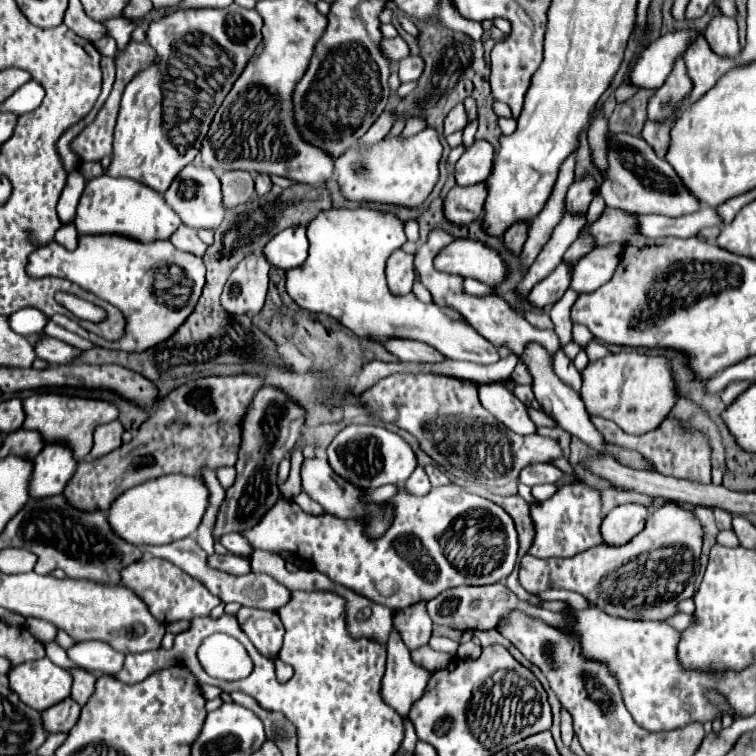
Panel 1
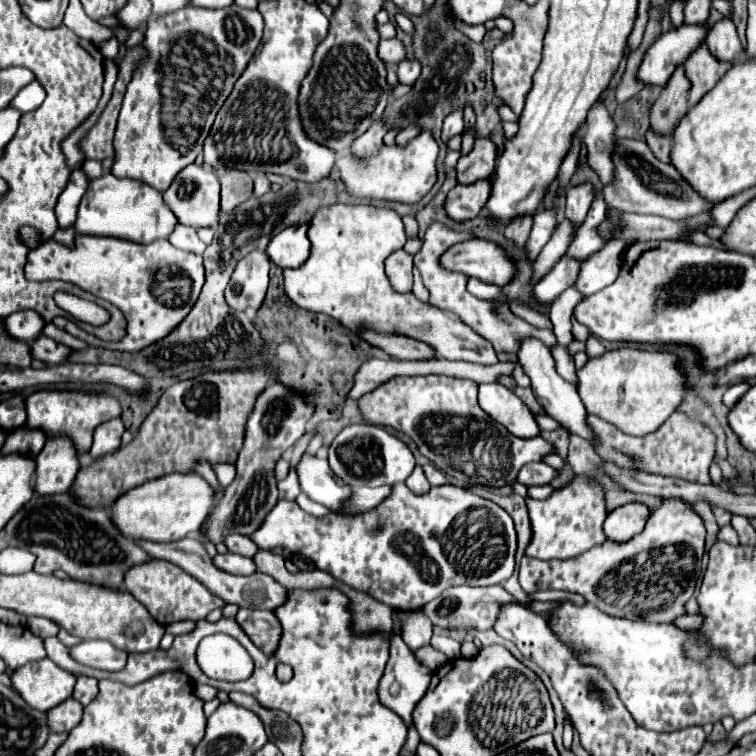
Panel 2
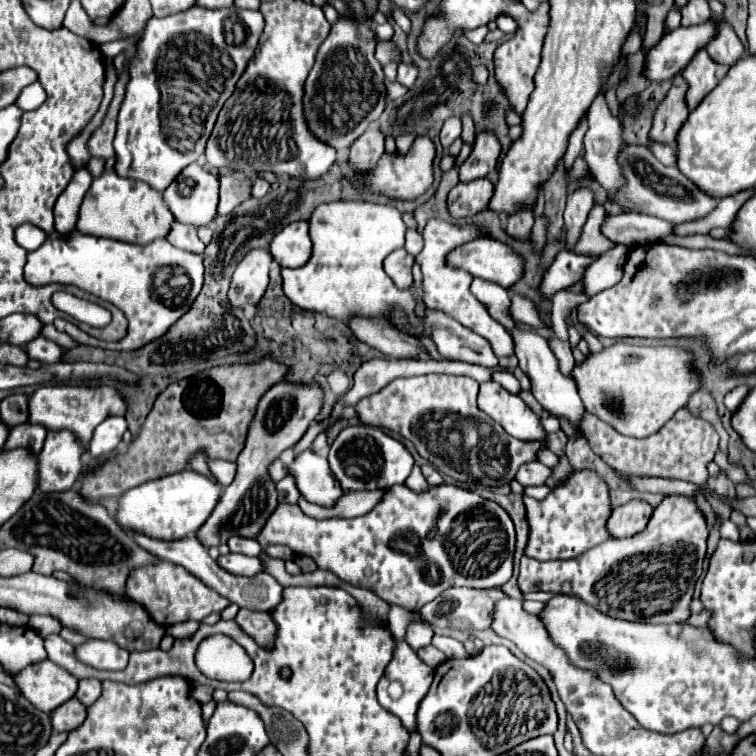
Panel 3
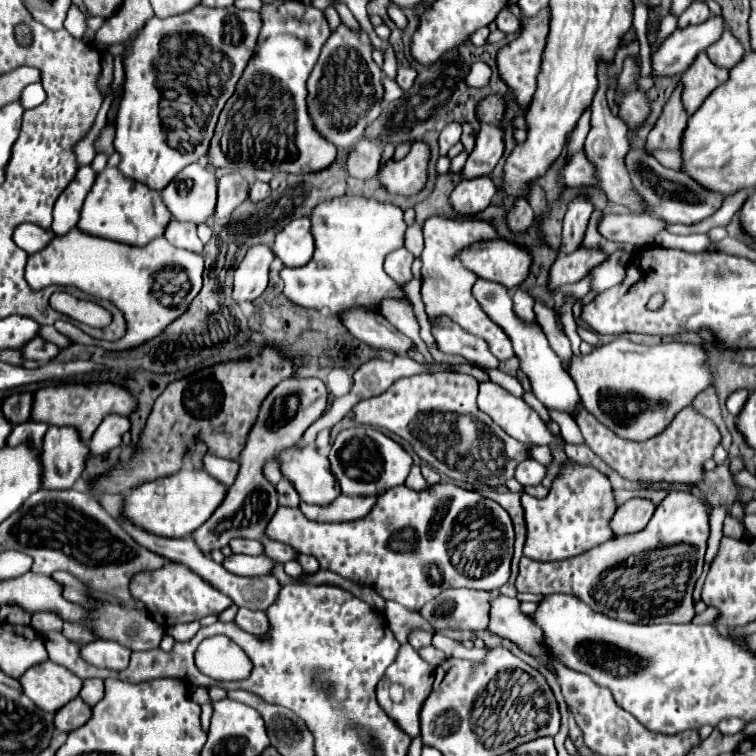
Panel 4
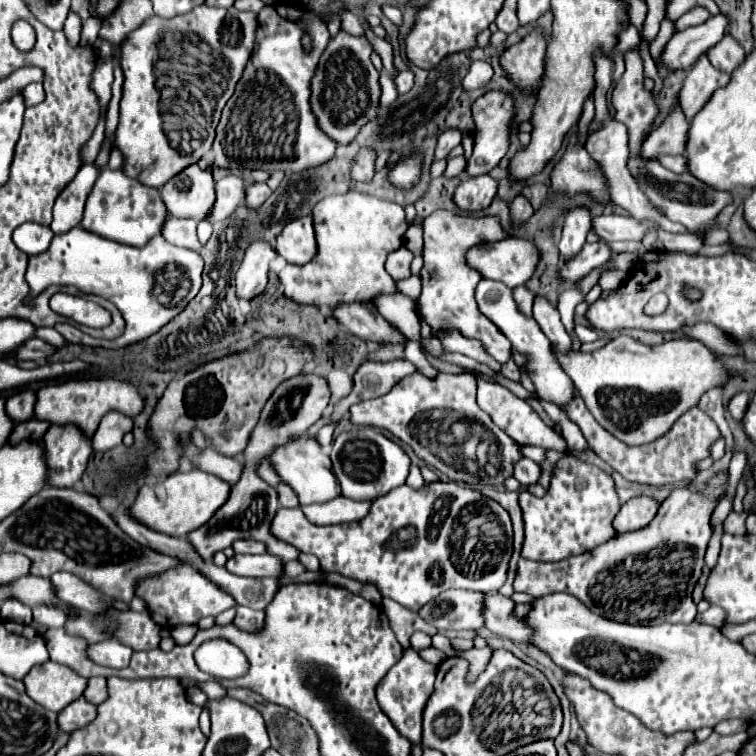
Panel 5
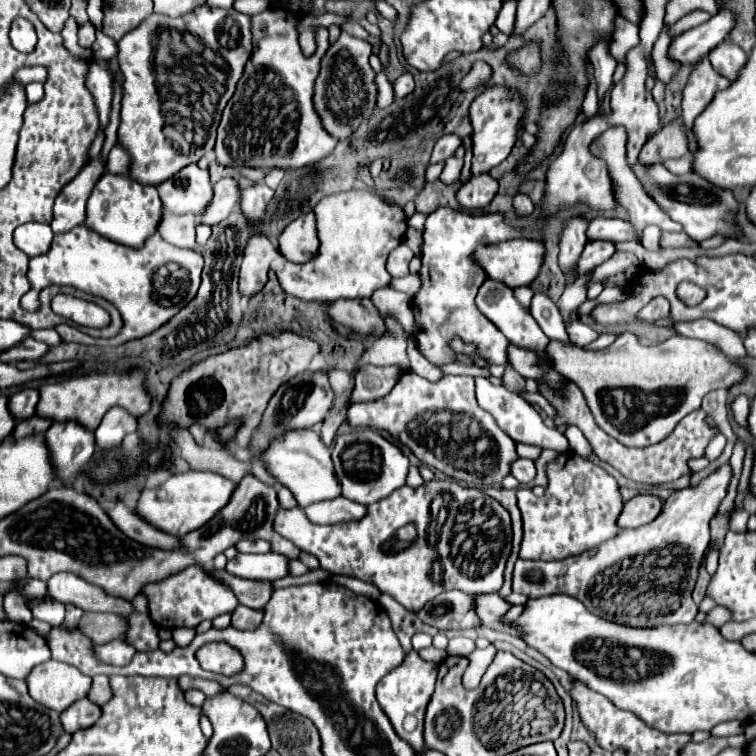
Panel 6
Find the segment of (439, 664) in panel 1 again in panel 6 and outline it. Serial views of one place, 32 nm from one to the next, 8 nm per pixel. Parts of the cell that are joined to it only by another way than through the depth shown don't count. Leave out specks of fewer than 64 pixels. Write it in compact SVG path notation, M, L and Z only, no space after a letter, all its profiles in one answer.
M430 646L430 648L426 648L426 650L420 650L418 654L420 654L422 660L430 660L430 662L436 662L436 664L446 658L446 652L440 652L440 650L434 648L434 646Z

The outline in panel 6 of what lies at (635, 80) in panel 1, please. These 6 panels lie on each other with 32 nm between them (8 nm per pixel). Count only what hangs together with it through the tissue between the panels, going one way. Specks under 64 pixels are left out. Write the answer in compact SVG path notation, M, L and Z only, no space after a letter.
M720 10L708 22L676 36L668 48L668 56L680 64L694 64L708 56L720 42L724 42L736 26L736 12Z

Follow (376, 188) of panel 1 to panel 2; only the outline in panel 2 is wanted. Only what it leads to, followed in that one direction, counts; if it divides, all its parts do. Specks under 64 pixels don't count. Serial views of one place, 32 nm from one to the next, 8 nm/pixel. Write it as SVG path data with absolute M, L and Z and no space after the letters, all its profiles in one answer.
M430 132L418 134L406 148L384 146L378 156L370 160L358 160L352 154L348 158L336 160L340 170L340 180L346 184L348 192L358 198L380 198L394 202L418 202L436 182L436 158L438 144Z

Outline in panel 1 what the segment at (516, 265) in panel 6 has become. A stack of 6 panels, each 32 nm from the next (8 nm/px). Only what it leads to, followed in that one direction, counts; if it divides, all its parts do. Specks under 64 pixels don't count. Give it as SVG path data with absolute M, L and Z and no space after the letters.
M456 240L446 246L436 256L436 268L464 278L476 278L490 286L498 286L508 276L508 266L500 254L478 240Z

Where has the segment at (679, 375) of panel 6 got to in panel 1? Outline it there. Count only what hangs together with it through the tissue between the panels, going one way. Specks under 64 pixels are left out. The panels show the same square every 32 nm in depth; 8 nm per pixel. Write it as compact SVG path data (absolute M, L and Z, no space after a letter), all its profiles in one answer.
M638 352L608 354L580 372L580 396L592 416L602 416L616 422L626 434L642 436L658 428L678 402L678 390L666 356L648 356Z

